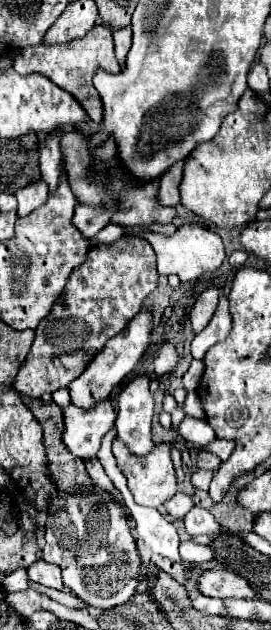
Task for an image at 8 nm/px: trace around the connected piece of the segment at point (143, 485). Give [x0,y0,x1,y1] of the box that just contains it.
[112,439,178,509]

